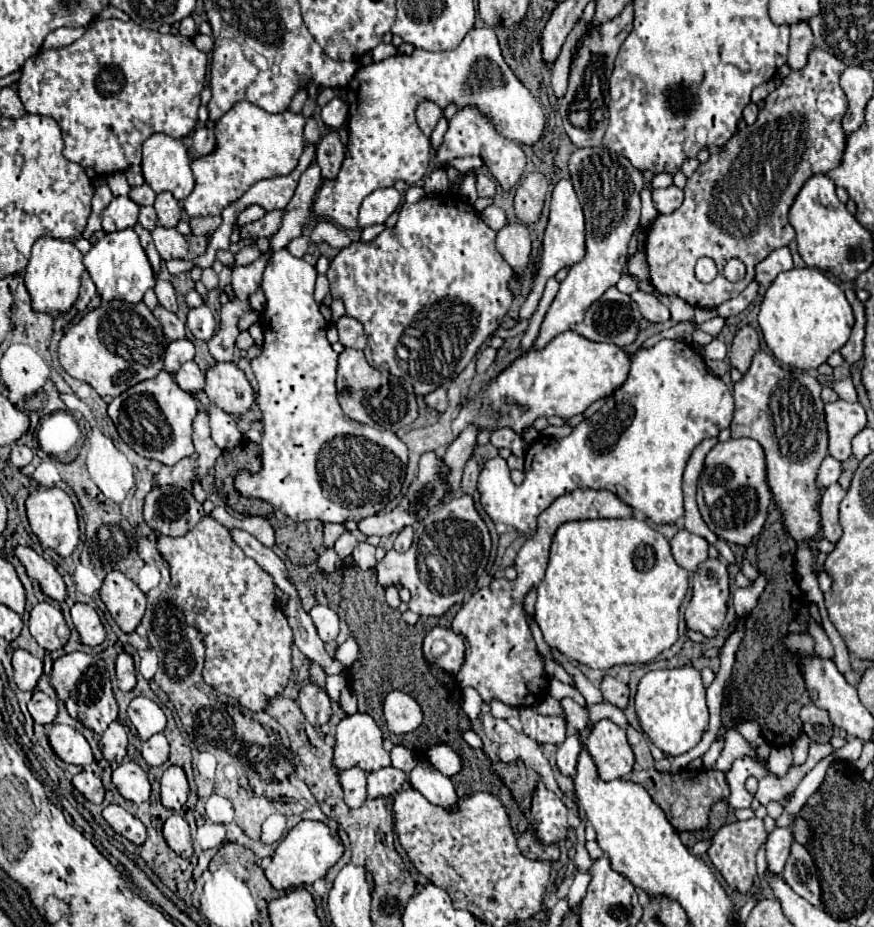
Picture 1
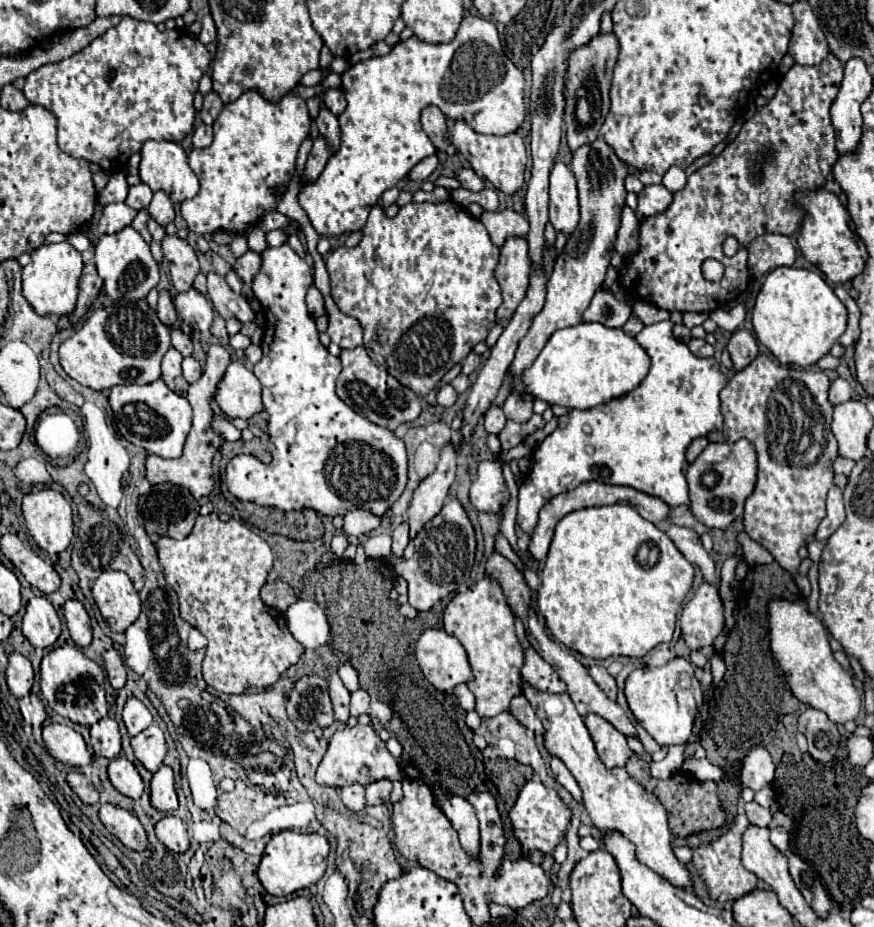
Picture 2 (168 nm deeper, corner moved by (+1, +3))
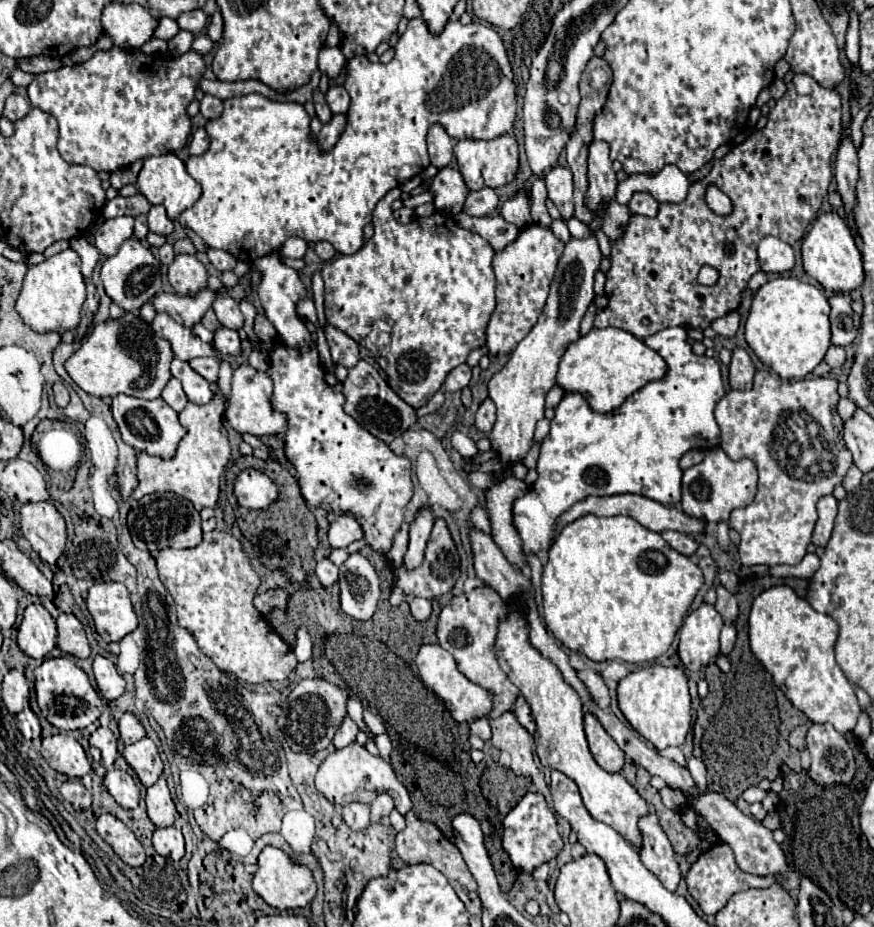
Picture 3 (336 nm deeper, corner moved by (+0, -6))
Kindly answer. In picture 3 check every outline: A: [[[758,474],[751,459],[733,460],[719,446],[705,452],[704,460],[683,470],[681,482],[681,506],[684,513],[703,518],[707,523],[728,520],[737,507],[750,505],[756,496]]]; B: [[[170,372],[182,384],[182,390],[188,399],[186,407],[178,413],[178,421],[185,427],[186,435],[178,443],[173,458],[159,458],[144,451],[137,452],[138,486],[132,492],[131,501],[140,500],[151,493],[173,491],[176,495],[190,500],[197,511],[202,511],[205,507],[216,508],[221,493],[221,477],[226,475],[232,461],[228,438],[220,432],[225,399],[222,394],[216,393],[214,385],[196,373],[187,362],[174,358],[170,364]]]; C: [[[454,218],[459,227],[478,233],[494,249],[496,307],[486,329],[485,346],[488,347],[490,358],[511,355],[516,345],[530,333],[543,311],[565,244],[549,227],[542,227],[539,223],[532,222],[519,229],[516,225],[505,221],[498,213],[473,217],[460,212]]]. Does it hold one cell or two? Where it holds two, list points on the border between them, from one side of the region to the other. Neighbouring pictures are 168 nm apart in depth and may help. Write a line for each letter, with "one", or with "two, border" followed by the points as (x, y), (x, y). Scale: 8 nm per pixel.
A: one
B: two, border (215, 392), (206, 404), (188, 402)
C: two, border (521, 229), (511, 242), (495, 252)

